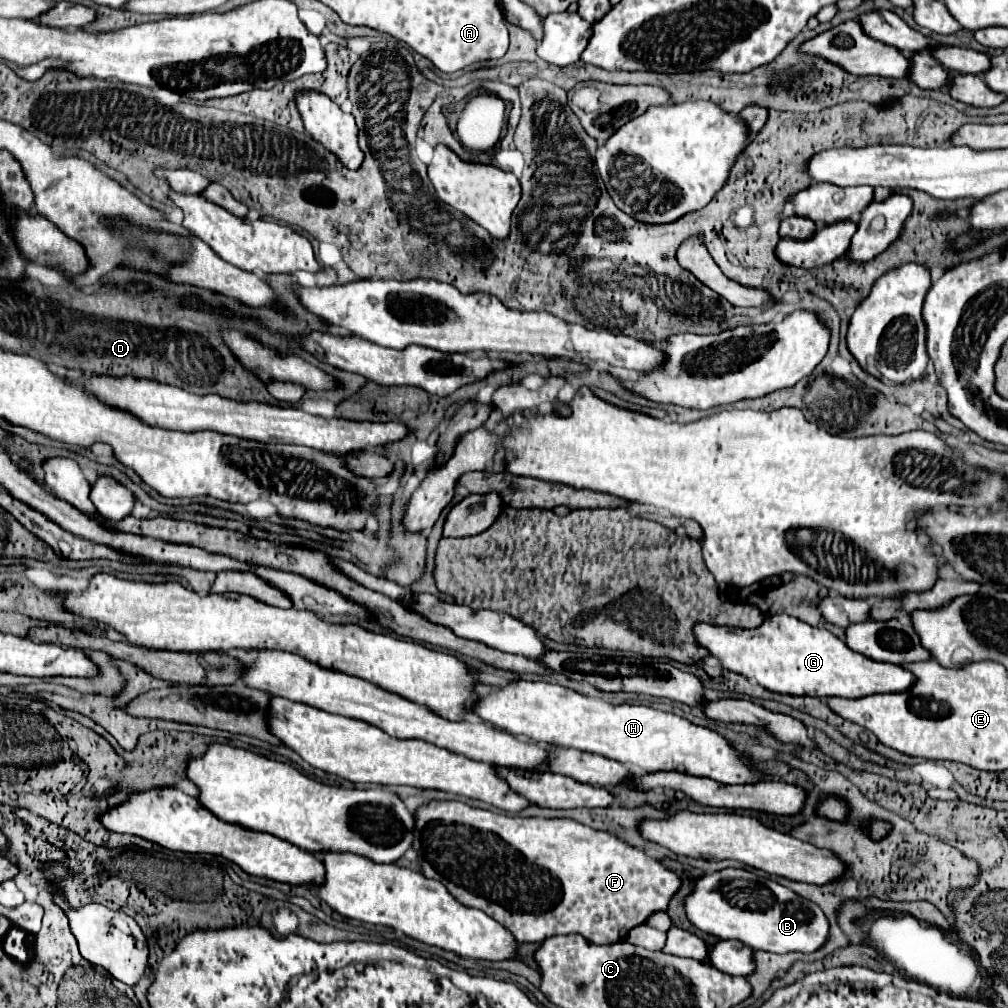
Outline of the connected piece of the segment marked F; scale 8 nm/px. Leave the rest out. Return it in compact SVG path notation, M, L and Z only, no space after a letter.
M433 801L429 805L423 805L417 815L415 815L415 829L413 829L413 849L421 855L423 859L423 875L435 881L441 881L449 893L461 901L463 905L475 907L485 911L489 917L493 917L495 921L499 921L501 925L505 925L519 943L541 943L549 937L555 935L569 935L569 933L579 933L583 935L587 941L597 943L597 945L607 945L607 943L617 943L623 941L627 937L627 933L637 927L647 923L647 919L657 913L657 911L667 911L667 905L671 901L671 897L681 889L681 877L675 875L673 871L669 871L661 861L649 857L643 849L631 847L625 841L621 841L619 837L605 833L605 831L595 831L589 829L573 819L539 819L539 817L511 817L505 813L491 813L485 809L475 809L469 807L461 801Z

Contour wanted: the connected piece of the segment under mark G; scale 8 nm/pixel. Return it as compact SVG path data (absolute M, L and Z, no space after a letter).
M789 615L765 617L757 629L735 629L701 623L695 627L699 645L723 661L723 667L757 681L761 687L781 695L845 697L861 699L875 693L905 693L915 685L911 671L901 665L873 661L851 651L839 637L823 627L811 627Z

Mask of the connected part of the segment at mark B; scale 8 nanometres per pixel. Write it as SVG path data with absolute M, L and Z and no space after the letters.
M729 867L701 877L693 895L685 899L685 911L701 931L719 939L735 939L761 951L813 953L829 941L829 921L813 901L799 897L767 875L747 869Z

